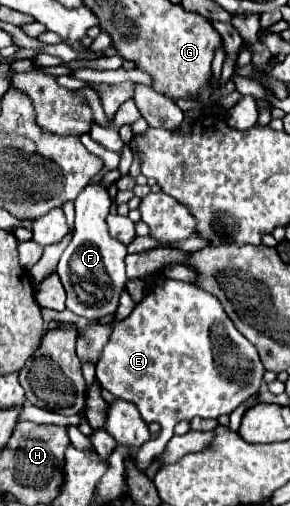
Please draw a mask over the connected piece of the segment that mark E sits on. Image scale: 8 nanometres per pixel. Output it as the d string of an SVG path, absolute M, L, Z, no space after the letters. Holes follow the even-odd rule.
M163 279L163 285L153 285L149 293L143 297L143 301L135 305L131 315L115 323L111 341L103 349L97 363L97 379L107 391L111 391L117 399L133 401L147 423L157 421L161 425L159 439L151 439L145 445L141 445L139 451L135 451L139 469L145 469L153 461L153 457L157 457L165 449L167 441L171 439L173 427L179 421L191 421L193 417L217 419L219 415L229 415L247 397L257 393L257 389L261 387L263 373L265 369L259 361L257 349L237 331L237 327L225 313L221 301L217 301L217 297L205 293L193 283L175 279ZM223 351L235 351L237 357L241 361L249 361L249 365L219 363Z

